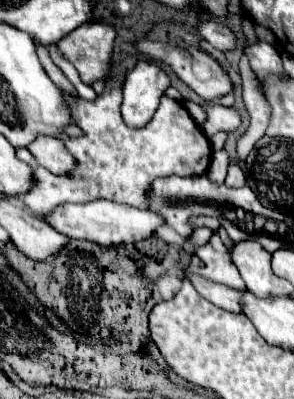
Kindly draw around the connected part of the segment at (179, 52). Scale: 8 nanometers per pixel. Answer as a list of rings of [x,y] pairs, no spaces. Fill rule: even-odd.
[[[140,41],[136,43],[138,51],[144,55],[150,55],[152,59],[164,59],[166,63],[170,63],[170,67],[176,71],[176,75],[190,87],[194,89],[204,101],[214,101],[220,95],[226,95],[232,91],[232,79],[228,77],[228,73],[218,65],[216,59],[212,59],[210,55],[206,55],[204,51],[192,49],[188,45],[180,45],[174,47],[170,43],[156,43],[156,41]]]

